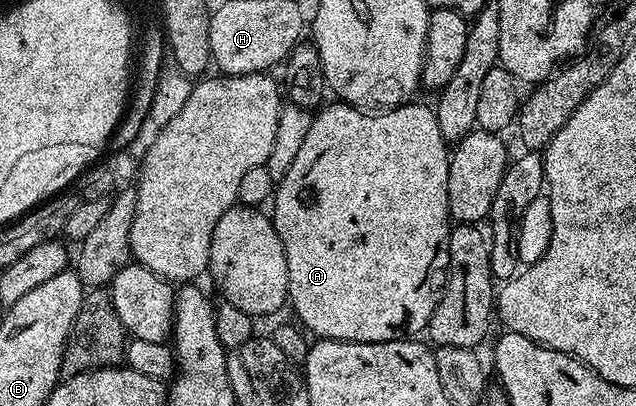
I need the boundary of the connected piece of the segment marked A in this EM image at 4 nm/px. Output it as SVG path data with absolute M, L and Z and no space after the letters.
M406 102L397 108L372 112L352 108L349 104L332 103L326 103L313 116L311 130L307 130L303 147L299 150L299 154L295 154L295 162L291 162L287 174L283 174L283 178L276 181L275 191L271 197L271 205L273 204L271 219L286 254L289 275L288 303L291 306L293 303L293 312L298 316L296 319L310 333L313 331L314 337L322 340L350 340L352 344L382 344L388 340L416 337L428 329L429 319L435 314L437 304L445 292L451 227L447 202L450 145L440 133L436 111L430 105L428 108L425 104L417 104L418 102Z

